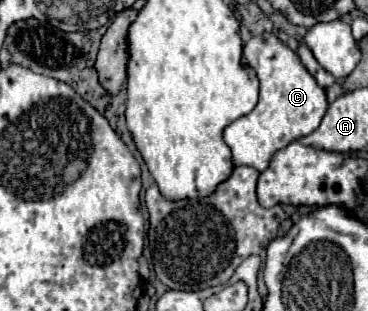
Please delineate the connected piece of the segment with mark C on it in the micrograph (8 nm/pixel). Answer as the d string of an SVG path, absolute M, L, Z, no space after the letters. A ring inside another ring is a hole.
M272 32L252 36L244 44L244 62L258 74L260 100L250 114L238 118L224 130L224 142L230 146L236 166L252 166L262 172L276 150L312 134L320 126L330 102L326 90L314 82L314 76L302 66L298 54Z

